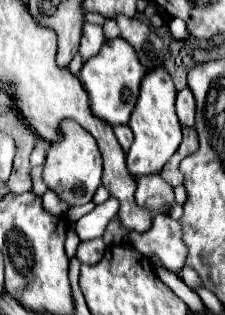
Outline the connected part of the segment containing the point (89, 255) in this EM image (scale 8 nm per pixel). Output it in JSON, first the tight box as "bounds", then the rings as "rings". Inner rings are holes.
{"bounds":[76,238,106,264],"rings":[[[94,238],[94,240],[86,240],[86,242],[82,242],[80,246],[78,246],[78,252],[76,252],[76,256],[78,256],[78,260],[80,262],[88,262],[88,264],[94,264],[94,262],[98,262],[100,258],[102,258],[102,252],[106,250],[106,244],[104,244],[104,240],[102,238]]]}

